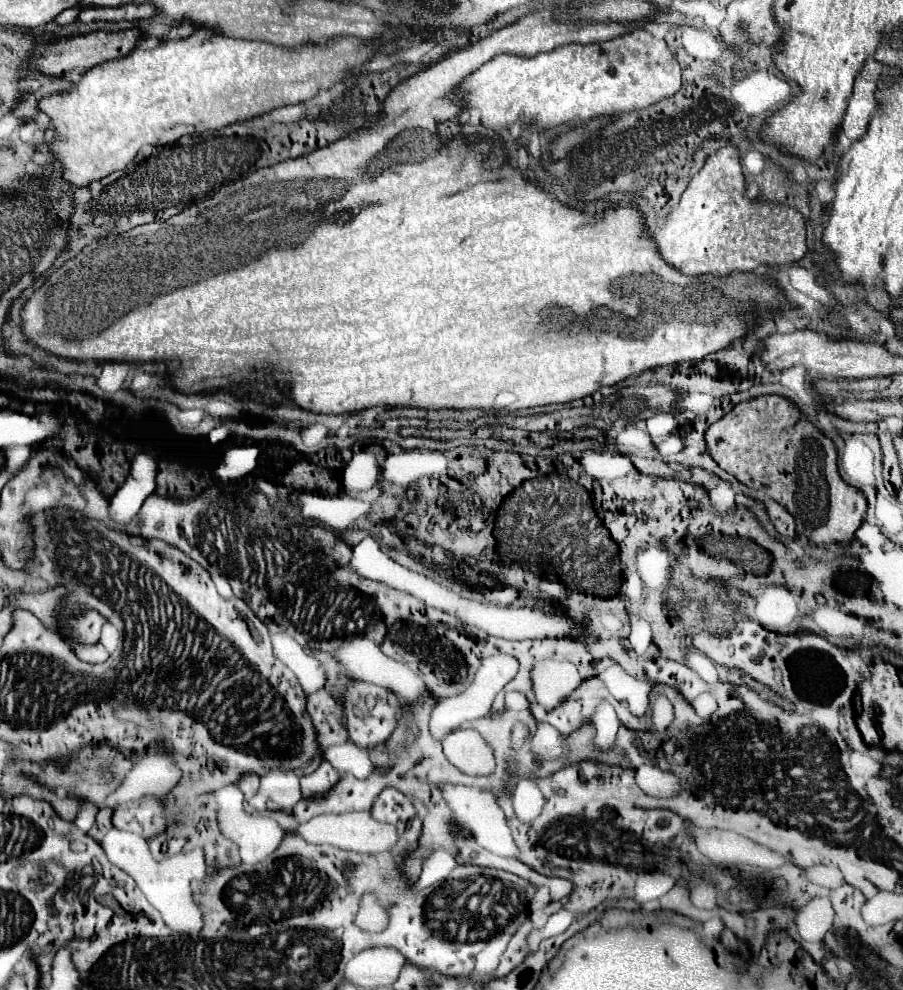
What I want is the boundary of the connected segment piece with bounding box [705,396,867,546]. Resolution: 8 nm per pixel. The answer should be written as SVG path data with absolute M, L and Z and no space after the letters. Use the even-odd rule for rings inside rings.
M759 396L749 402L737 404L729 414L707 428L705 450L709 450L711 458L725 472L735 476L757 496L765 494L785 506L797 522L797 534L807 536L813 546L845 546L853 542L855 532L863 522L863 514L867 512L865 496L841 480L837 472L837 450L833 442L825 438L817 428L813 428L789 400L781 396Z

